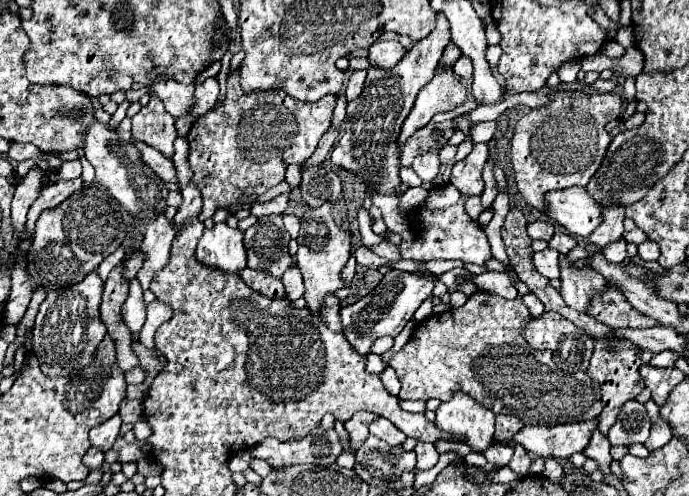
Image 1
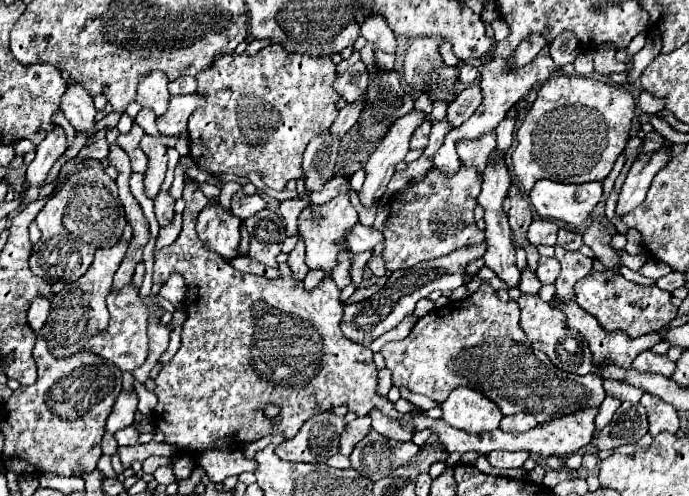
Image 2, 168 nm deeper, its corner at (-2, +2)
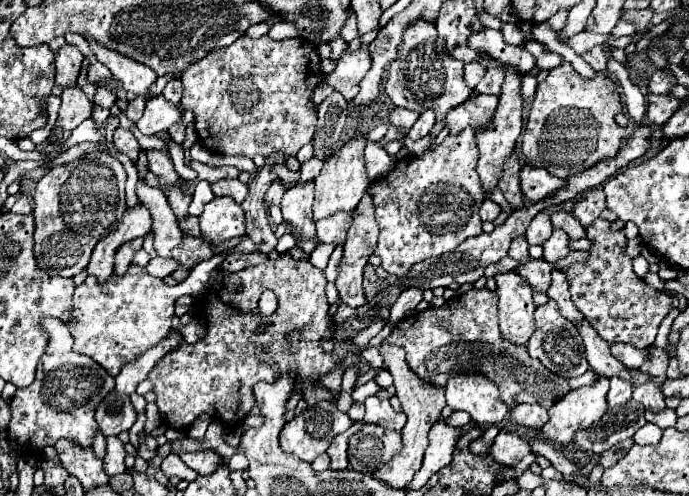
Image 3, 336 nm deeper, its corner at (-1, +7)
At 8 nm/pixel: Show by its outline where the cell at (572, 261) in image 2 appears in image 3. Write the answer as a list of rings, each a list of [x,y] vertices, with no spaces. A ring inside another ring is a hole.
[[[554,229],[552,237],[544,243],[544,259],[550,261],[552,265],[558,265],[558,261],[568,257],[570,253],[572,253],[570,237],[566,237],[566,233],[562,233],[562,229]]]

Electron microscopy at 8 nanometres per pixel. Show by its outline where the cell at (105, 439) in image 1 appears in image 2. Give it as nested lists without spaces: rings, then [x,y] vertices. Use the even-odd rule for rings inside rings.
[[[123,390],[117,396],[117,400],[115,400],[115,406],[113,406],[113,410],[111,410],[109,418],[107,418],[105,430],[115,434],[117,430],[131,426],[133,424],[133,416],[137,412],[137,402],[139,402],[139,398],[137,398],[135,392],[125,392]]]

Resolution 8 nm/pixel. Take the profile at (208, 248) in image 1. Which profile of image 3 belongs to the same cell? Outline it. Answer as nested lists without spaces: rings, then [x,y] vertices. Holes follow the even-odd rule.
[[[214,197],[200,215],[200,233],[214,245],[242,237],[246,233],[242,207],[230,201],[230,197]]]

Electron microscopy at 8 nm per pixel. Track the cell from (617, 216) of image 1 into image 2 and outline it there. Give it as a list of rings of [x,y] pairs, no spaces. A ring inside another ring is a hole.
[[[657,150],[651,154],[643,154],[633,162],[633,166],[625,178],[625,184],[621,188],[621,194],[619,194],[617,216],[623,216],[623,214],[635,210],[645,200],[645,194],[649,190],[653,176],[669,160],[671,160],[671,154],[667,154],[667,150]]]

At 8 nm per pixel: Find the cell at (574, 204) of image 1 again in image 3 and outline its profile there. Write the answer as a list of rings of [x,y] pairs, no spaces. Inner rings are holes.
[[[526,165],[520,171],[520,185],[522,185],[524,197],[532,203],[538,203],[542,199],[554,197],[560,189],[568,185],[568,181],[552,177],[550,173],[546,173],[546,169],[534,169]]]

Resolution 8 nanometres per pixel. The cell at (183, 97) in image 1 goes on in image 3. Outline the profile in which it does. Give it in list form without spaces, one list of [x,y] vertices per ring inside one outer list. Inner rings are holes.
[[[86,37],[94,55],[98,57],[100,63],[104,63],[114,77],[118,77],[122,83],[124,83],[124,89],[128,93],[134,93],[134,95],[142,95],[142,97],[152,97],[150,95],[150,87],[156,83],[156,73],[154,69],[134,61],[134,59],[128,59],[128,57],[122,57],[120,53],[114,53],[114,51],[108,51],[108,49],[102,49],[100,45],[96,45],[96,41],[92,37]]]

